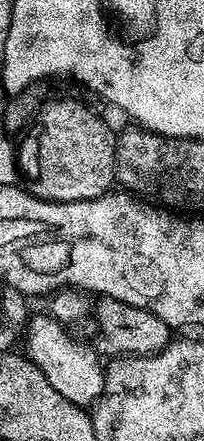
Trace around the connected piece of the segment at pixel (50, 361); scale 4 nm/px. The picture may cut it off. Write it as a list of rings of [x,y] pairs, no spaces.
[[[50,314],[32,315],[29,320],[30,328],[27,352],[25,351],[26,359],[38,366],[41,374],[45,374],[49,386],[53,386],[53,390],[57,390],[61,398],[80,406],[94,405],[103,392],[105,364],[100,353],[96,352],[94,347],[87,345],[86,348],[83,344],[77,344],[67,336],[68,329]]]

